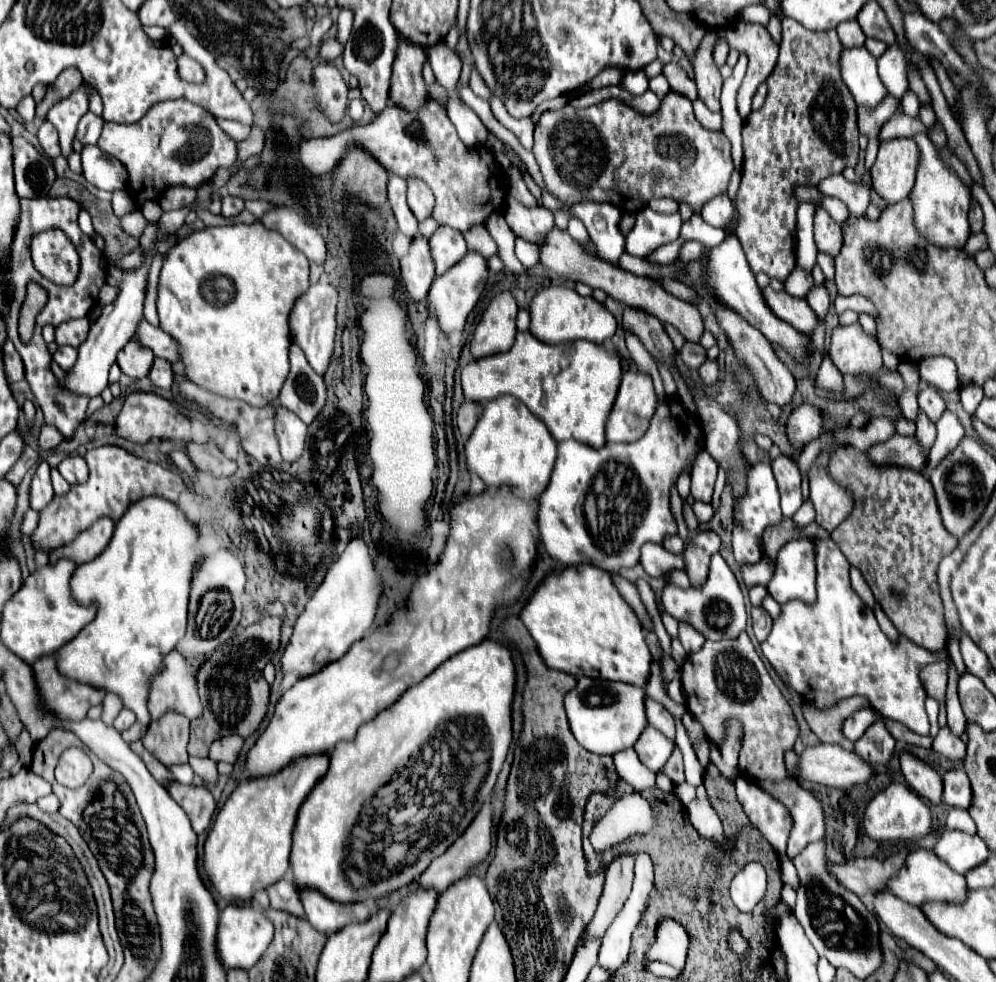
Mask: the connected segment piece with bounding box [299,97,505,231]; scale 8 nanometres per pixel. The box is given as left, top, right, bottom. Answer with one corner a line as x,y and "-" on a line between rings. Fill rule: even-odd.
429,97
421,111
411,113
399,107
387,107
373,123
351,127
333,137
303,139
299,143
299,163
313,177
323,177
337,167
345,151
351,147
359,147
369,153
389,173
405,179
417,177
425,181
435,195
433,217
453,229
465,231
475,223
485,223
489,213
501,207
505,201
505,179
495,163
493,153
485,147
481,147
481,151
467,147
459,139
443,107
433,97

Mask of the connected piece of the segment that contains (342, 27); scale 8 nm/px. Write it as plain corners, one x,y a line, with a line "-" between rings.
341,9
339,19
337,19
337,41
341,45
345,45
349,33
351,33
351,23
353,23
353,13
349,13
349,9

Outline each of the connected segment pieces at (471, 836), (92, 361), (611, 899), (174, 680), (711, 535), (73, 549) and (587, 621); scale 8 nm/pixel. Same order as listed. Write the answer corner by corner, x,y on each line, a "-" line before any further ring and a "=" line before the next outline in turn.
485,803
483,809
473,819
473,823
467,827
467,831
441,857
435,857
431,861
431,865
419,875
419,879
415,879
409,885
411,891
417,891
417,889
437,889
437,891
443,891
443,889
447,889
451,883
455,883
465,873
469,873
469,869
473,865
483,861
487,857
489,849
491,849
491,805
=
147,223
139,243
141,247
145,249
145,259
143,259
143,265
137,267
137,269
129,269
129,271
121,271
117,269
115,265
109,265
109,273
107,273
107,283
115,289
119,289
117,293
117,299
109,305
103,305
101,307
101,317
91,325
91,331
89,331
89,337
79,347
79,357
77,357
77,363
75,367
69,371
69,377
63,381
63,385
71,391
71,393
79,393
79,395
89,395
89,397
95,397
99,395
109,383
107,383
107,373
109,373
109,367
116,362
117,354
125,343
131,339
131,335
135,333
137,325
141,323
143,319
143,301
145,301
145,289
147,289
147,275
149,275
149,269
151,269
151,263
153,259
159,255
157,251
157,243
169,239
173,233
169,231
163,231
159,227
159,223
=
621,853
619,857
613,859
613,863
607,869
607,881
603,895
599,899
599,907
595,911
595,917
585,929
587,933
593,933
595,937
603,937
605,929
617,917
631,891
633,867
635,867
635,853
=
173,649
165,659
165,669
153,681
149,695
151,719
159,719
169,707
193,719
201,715
201,703
195,687
191,661
=
713,529
699,531
681,553
685,561
685,571
691,579
691,585
703,585
709,573
709,559
721,547
721,535
=
107,517
95,521
89,529
85,529
73,543
63,545
61,549
51,549
49,551
49,563
55,563
59,559
71,559
75,563
85,563
97,557
107,543
113,537
115,523
=
569,565
569,569
545,575
545,579
533,591
531,599
523,605
519,619
537,643
537,651
545,665
549,665
549,669
565,671
577,677
587,675
593,679
623,681
637,687
643,687
649,677
651,653
645,643
641,621
637,621
637,615
633,613
633,609
629,609
629,603
613,587
609,573
593,565

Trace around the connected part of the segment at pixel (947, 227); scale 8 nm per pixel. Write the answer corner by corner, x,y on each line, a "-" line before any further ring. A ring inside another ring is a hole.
925,133
915,137
919,145
919,167
915,187
909,195
913,205
913,223
915,229
937,247
963,247
963,221
967,221
969,205
971,205
971,189
959,179
959,175
943,163
937,147
929,141

